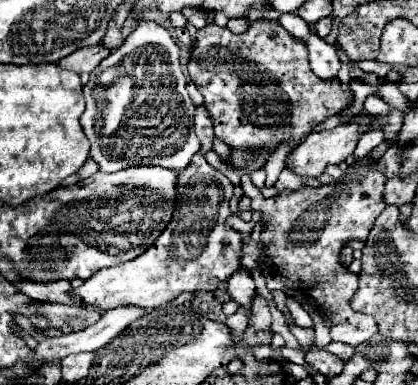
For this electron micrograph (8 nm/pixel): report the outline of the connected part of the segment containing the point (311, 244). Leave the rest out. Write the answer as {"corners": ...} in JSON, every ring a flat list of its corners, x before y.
{"corners":[[369,152,363,158,355,158,355,164,347,168,347,180,323,184,319,188,303,186,299,190,283,190,273,198,265,198,249,176,241,178,241,188,251,198,251,210,261,210,265,214,263,222,269,220,261,238,273,258,275,272,291,280,301,280,305,294,315,298,323,314,331,320,331,340,351,346,359,346,377,334,377,322,373,316,353,312,349,306,351,296,357,292,359,274,339,264,339,252,353,238,367,240,377,216,387,208,383,200,387,176,375,172,377,168,379,160]]}

